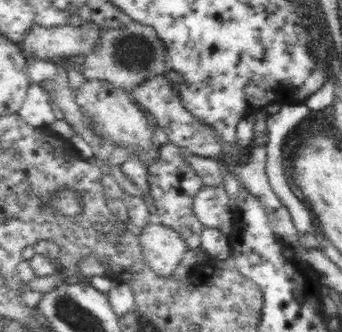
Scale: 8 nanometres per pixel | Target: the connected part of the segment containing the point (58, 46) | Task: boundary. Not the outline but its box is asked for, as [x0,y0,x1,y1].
[19,20,105,61]

